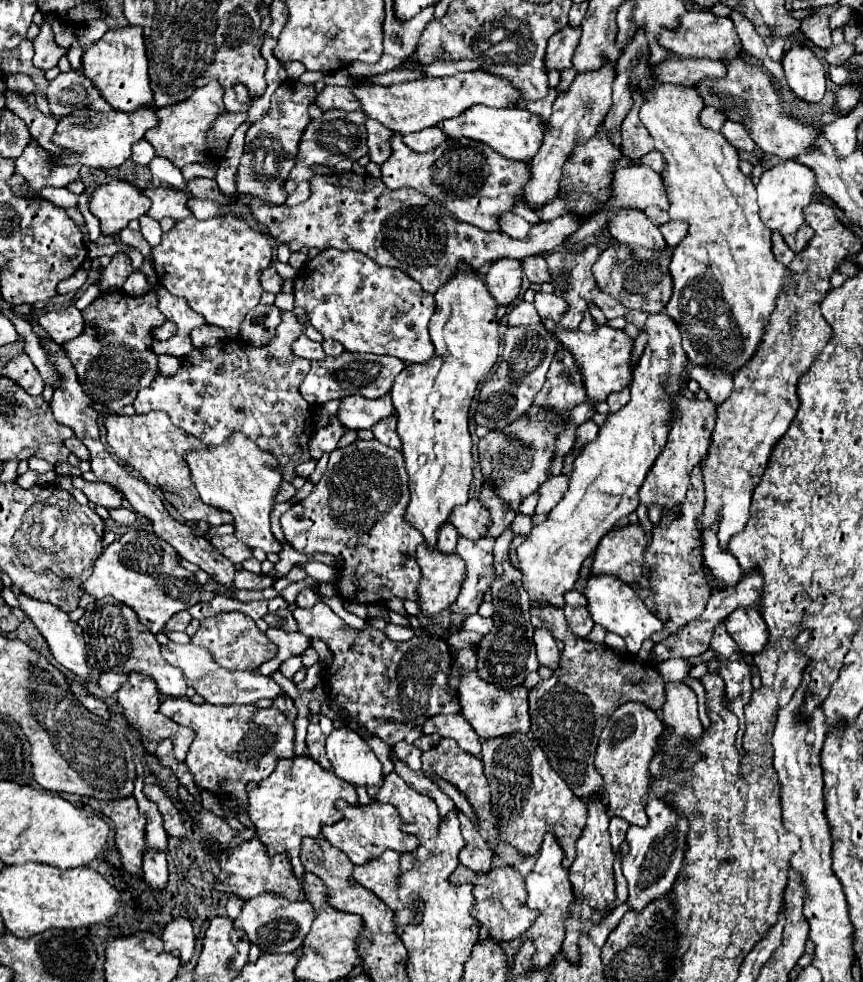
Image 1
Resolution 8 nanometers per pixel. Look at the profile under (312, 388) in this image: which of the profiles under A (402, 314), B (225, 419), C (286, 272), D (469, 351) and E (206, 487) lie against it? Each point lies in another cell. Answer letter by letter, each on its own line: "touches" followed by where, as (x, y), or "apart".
A: touches (378, 354)
B: touches (299, 386)
C: apart
D: touches (396, 377)
E: apart

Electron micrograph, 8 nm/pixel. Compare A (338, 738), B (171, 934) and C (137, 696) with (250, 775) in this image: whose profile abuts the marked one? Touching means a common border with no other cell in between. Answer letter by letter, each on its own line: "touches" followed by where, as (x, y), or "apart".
A: apart
B: apart
C: touches (180, 724)

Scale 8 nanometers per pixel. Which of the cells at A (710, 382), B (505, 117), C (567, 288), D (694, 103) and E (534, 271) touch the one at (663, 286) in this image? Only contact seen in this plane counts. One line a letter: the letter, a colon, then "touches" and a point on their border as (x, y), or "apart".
A: apart
B: apart
C: touches (608, 293)
D: touches (671, 279)
E: apart

